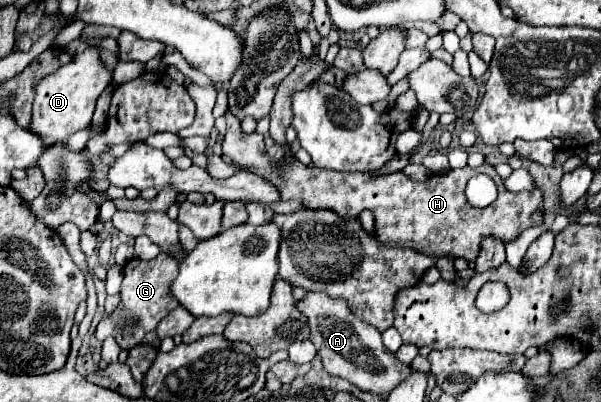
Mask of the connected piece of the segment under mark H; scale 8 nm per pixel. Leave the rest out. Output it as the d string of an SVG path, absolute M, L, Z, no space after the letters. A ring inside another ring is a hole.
M227 112L225 116L227 116L227 134L223 140L223 154L227 154L235 166L249 170L253 174L259 174L263 180L271 182L279 190L279 196L283 202L299 200L303 204L303 208L331 210L335 214L341 214L341 218L359 218L359 214L363 210L371 210L373 218L375 218L375 234L383 246L401 246L401 248L411 248L411 250L427 254L427 256L465 258L467 262L475 262L475 258L479 256L479 250L481 250L481 242L485 238L495 238L495 240L501 240L503 244L507 244L507 242L519 238L523 230L533 226L533 220L531 220L533 212L537 212L537 210L543 212L543 192L539 188L535 188L531 192L509 192L509 190L505 190L501 176L487 162L479 168L465 166L465 168L457 168L457 170L447 170L443 174L431 174L425 182L413 182L403 172L371 176L371 174L359 174L359 172L345 172L343 174L343 172L335 172L335 170L307 168L297 158L291 158L287 164L281 164L281 162L271 162L271 158L267 156L263 134L245 136L239 130L239 120L231 112ZM475 174L487 174L489 178L493 178L493 182L499 188L497 200L487 208L473 208L467 202L465 186L467 186L469 178Z

